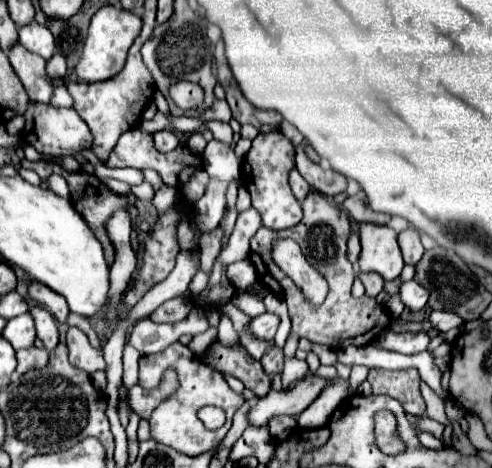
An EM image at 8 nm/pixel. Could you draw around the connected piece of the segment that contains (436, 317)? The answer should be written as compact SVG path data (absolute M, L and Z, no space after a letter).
M432 312L428 320L430 320L432 328L438 332L448 332L452 328L462 326L462 318L458 314L452 314L452 312Z

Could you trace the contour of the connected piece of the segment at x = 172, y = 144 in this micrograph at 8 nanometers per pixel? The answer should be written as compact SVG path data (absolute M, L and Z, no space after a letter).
M162 130L162 132L156 132L152 136L154 136L154 144L156 144L156 148L160 152L170 152L170 150L176 148L176 144L180 144L176 134L170 132L170 130Z

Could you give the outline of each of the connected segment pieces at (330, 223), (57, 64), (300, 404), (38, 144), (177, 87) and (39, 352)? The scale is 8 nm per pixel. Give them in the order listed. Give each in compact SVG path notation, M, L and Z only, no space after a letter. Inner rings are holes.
M310 192L306 200L302 202L302 210L304 210L304 218L300 224L280 232L272 232L262 226L258 234L252 238L250 260L258 272L258 282L264 288L268 288L272 294L278 294L286 300L290 320L292 320L292 332L298 334L300 338L308 338L314 344L324 344L334 350L336 348L342 350L348 344L356 344L356 346L362 344L358 338L362 338L364 334L368 334L368 342L374 340L382 330L390 326L392 318L388 310L382 308L376 300L368 296L354 300L354 296L350 294L350 286L354 282L352 278L356 278L356 274L352 264L346 260L346 242L348 242L348 236L352 234L352 224L348 214L344 216L340 208L334 206L320 192ZM280 238L292 238L294 242L298 242L306 260L328 280L330 290L326 300L320 306L312 306L308 300L304 300L304 294L300 294L300 288L294 286L294 282L276 266L276 262L272 262L272 244Z
M54 54L50 60L48 60L48 66L46 66L48 74L52 78L64 78L66 76L66 58L62 54Z
M308 374L304 380L300 380L294 388L276 392L270 390L268 396L260 398L256 404L252 404L248 412L248 424L252 426L268 426L272 418L276 416L298 416L302 414L322 392L322 388L328 384L328 380L316 378L314 374Z
M28 102L24 118L26 118L26 128L22 138L26 144L32 144L38 152L52 156L74 156L82 148L92 144L92 132L88 130L86 122L76 114L74 108L54 108L50 104Z
M174 82L168 88L170 98L176 102L176 106L180 106L182 110L190 110L190 108L198 108L204 102L204 90L194 84L194 82Z
M24 348L24 350L18 350L16 352L16 358L18 358L18 368L16 372L18 374L24 374L32 368L44 368L48 364L48 350L44 348Z

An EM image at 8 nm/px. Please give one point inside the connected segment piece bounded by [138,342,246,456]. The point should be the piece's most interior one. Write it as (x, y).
(200, 385)

